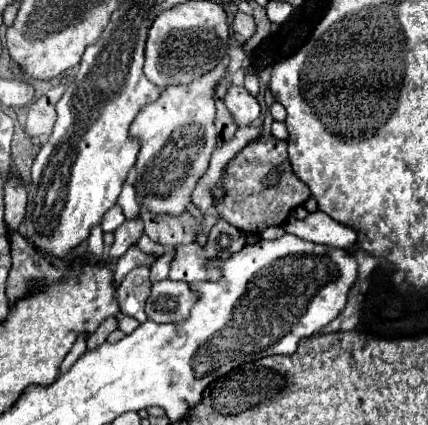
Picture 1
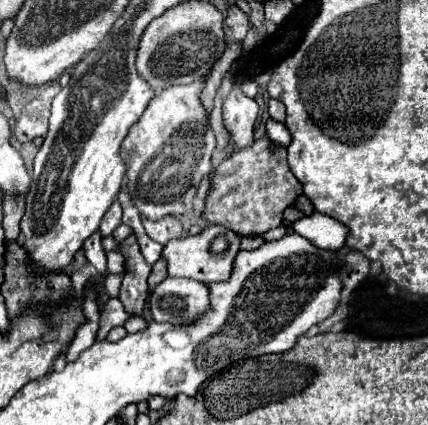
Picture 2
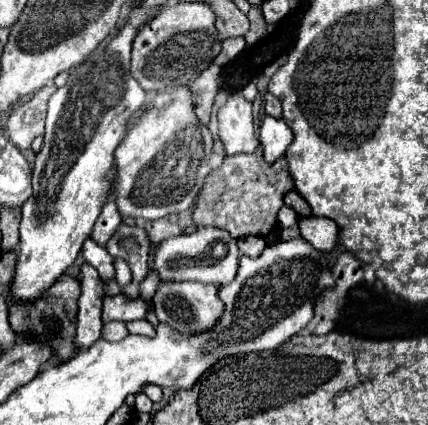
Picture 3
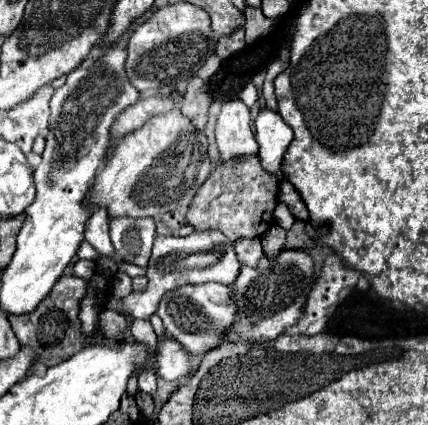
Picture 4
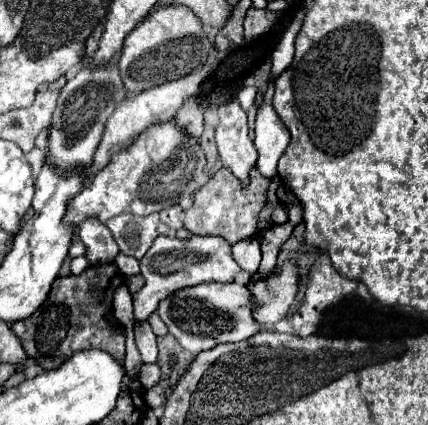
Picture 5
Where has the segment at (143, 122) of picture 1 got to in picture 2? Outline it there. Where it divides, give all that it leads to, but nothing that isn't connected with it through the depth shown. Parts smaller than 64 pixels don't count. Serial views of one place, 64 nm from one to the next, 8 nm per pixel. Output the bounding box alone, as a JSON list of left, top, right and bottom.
[120,80,216,220]

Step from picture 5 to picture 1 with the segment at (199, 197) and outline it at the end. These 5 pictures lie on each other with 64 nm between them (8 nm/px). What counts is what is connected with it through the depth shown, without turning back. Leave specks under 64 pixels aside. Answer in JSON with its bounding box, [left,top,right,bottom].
[214,134,310,234]

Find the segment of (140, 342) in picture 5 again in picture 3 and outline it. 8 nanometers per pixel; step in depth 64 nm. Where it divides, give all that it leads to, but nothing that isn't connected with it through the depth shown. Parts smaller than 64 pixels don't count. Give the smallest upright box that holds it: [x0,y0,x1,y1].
[128,320,154,336]

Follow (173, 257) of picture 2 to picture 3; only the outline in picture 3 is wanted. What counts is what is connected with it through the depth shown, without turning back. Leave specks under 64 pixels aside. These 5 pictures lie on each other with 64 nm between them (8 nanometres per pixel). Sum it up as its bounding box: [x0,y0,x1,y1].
[152,228,240,284]

